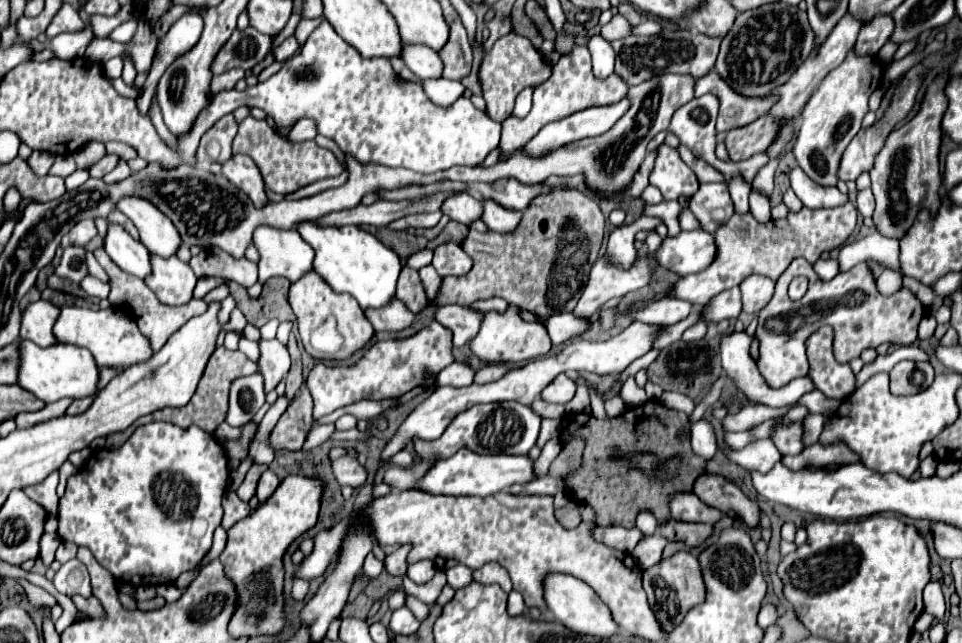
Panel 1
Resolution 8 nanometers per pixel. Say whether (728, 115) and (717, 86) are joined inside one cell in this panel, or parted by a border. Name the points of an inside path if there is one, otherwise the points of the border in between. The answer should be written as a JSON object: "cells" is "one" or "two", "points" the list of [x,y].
{"cells":"one","points":[[725,104]]}

